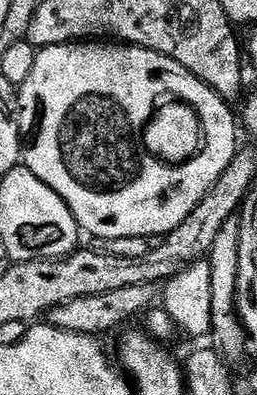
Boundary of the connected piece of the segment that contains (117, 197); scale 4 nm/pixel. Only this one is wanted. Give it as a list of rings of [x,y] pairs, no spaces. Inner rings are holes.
[[[79,40],[68,42],[64,46],[43,46],[38,50],[36,64],[32,64],[32,72],[29,74],[28,80],[20,87],[20,94],[23,99],[35,98],[39,108],[42,109],[42,119],[38,122],[38,131],[35,132],[31,142],[29,139],[24,150],[26,169],[31,170],[40,180],[44,180],[44,184],[48,184],[48,188],[52,188],[52,192],[56,192],[65,200],[68,208],[74,214],[74,219],[78,221],[79,227],[85,233],[87,230],[94,238],[138,240],[134,238],[154,238],[157,234],[167,236],[172,233],[174,229],[180,228],[184,224],[184,220],[187,220],[189,214],[204,200],[205,194],[220,180],[221,173],[228,168],[228,164],[231,164],[234,154],[240,147],[240,141],[238,141],[240,126],[236,121],[235,111],[234,114],[230,111],[233,110],[231,103],[225,102],[211,86],[204,84],[196,76],[192,76],[192,72],[188,72],[188,68],[176,64],[176,60],[151,50],[145,50],[142,46],[107,44],[102,40]],[[162,94],[178,94],[178,98],[186,98],[186,102],[194,102],[194,106],[198,106],[198,114],[202,114],[202,122],[206,122],[206,150],[202,150],[202,158],[194,158],[194,162],[190,162],[190,166],[178,166],[178,170],[170,170],[170,166],[158,166],[158,162],[154,162],[154,158],[150,158],[150,154],[146,154],[146,150],[142,150],[142,142],[138,142],[138,134],[142,134],[142,126],[146,126],[146,118],[150,118],[150,106],[154,106],[154,98],[162,98]]]

